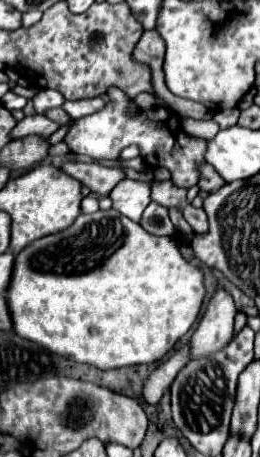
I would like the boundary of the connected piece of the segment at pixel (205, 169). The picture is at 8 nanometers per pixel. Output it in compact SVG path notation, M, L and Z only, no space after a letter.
M200 164L200 180L198 180L198 188L204 192L210 190L218 190L218 186L224 186L224 180L216 174L216 170L210 164Z

